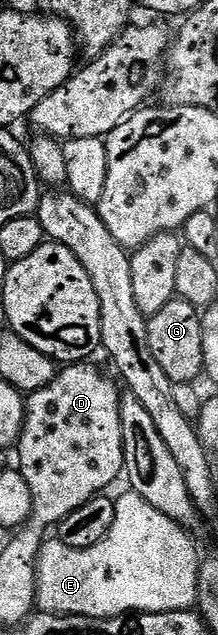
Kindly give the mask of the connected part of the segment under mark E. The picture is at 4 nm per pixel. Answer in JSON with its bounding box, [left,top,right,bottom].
[38,492,200,618]

